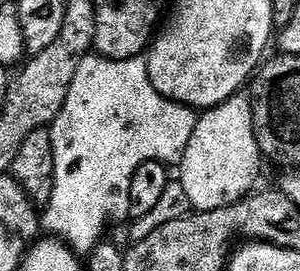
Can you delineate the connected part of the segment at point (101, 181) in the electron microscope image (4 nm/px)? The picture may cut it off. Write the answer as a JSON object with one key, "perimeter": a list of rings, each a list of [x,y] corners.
{"perimeter":[[[89,55],[82,59],[78,71],[74,75],[74,83],[70,83],[70,91],[66,95],[66,103],[62,111],[50,126],[50,136],[52,138],[52,197],[47,201],[46,208],[42,213],[42,229],[45,234],[65,242],[69,249],[77,255],[91,254],[96,248],[100,237],[108,229],[111,221],[124,221],[128,217],[128,212],[133,212],[131,181],[140,167],[148,161],[160,161],[163,163],[179,162],[183,158],[186,147],[196,130],[197,114],[186,105],[180,105],[177,101],[166,99],[156,90],[154,83],[150,79],[148,62],[143,56],[131,57],[125,61],[111,61],[109,57],[99,55]]]}

